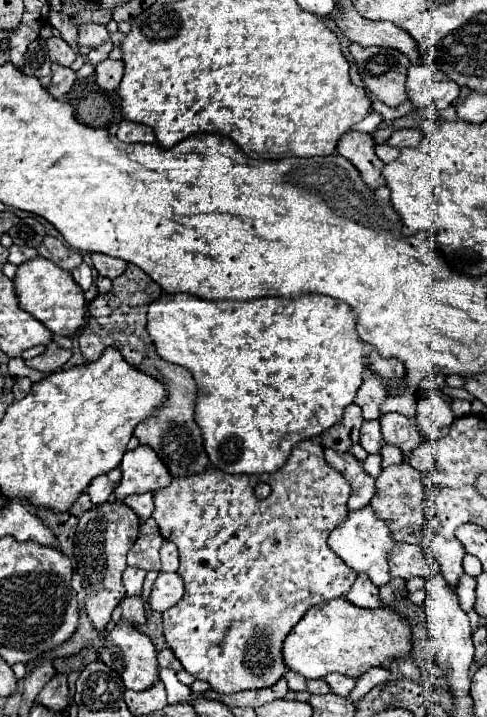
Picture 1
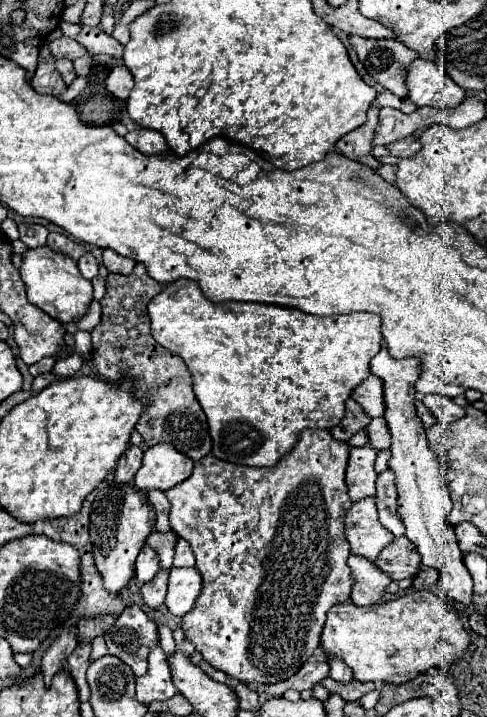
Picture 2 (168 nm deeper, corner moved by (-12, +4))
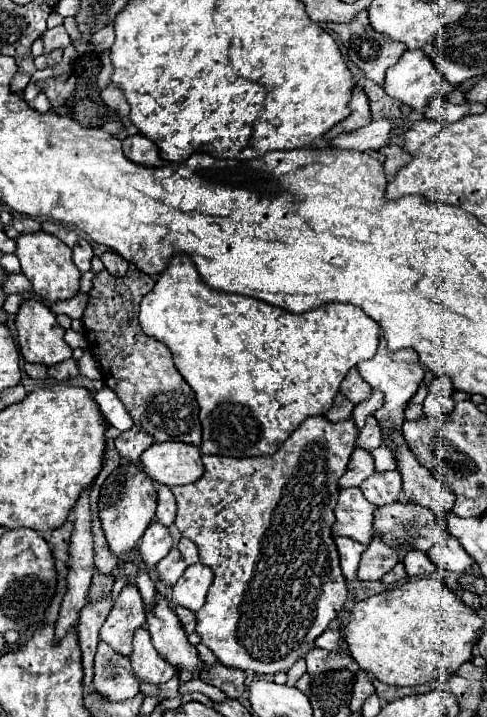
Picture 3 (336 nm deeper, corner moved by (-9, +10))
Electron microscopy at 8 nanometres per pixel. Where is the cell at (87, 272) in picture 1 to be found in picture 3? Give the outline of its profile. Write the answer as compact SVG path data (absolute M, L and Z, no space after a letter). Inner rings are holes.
M79 239L79 243L73 247L73 261L79 267L79 271L89 271L91 259L93 259L93 249L91 249L89 241Z

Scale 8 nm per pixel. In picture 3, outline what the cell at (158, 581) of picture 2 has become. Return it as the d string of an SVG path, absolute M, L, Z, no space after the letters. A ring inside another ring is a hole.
M173 547L173 549L157 563L155 573L157 573L159 581L163 581L163 583L167 583L167 585L173 585L173 583L183 575L185 569L187 569L187 563L183 561L181 553Z

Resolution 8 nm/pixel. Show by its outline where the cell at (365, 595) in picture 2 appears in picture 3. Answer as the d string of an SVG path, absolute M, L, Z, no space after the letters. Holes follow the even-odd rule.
M335 537L335 545L339 549L339 557L341 557L341 569L347 581L357 581L357 565L359 565L359 557L365 551L365 545L347 539L347 537Z

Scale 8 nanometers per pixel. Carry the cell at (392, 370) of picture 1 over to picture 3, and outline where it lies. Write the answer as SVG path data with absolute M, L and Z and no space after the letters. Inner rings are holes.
M381 337L379 339L379 349L375 353L375 357L371 357L369 361L363 361L361 365L357 365L357 371L359 375L375 389L375 391L381 391L385 395L383 399L383 405L373 413L375 419L379 421L381 425L381 433L383 433L383 439L385 439L385 445L397 453L397 445L393 443L391 435L397 431L401 433L401 427L405 423L405 407L409 403L409 399L415 395L415 391L419 389L419 383L423 381L423 375L425 375L425 369L423 365L419 363L419 357L415 353L415 349L399 349L399 351L389 351L387 349L387 343L385 339Z

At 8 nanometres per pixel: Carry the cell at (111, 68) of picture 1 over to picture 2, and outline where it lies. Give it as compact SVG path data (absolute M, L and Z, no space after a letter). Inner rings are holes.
M114 67L112 73L106 79L106 89L116 99L122 99L122 101L128 99L132 87L134 87L134 79L132 79L132 73L126 67Z

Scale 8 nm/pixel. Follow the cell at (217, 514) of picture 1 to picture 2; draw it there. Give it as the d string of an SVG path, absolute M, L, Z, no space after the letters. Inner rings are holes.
M304 429L292 447L292 453L286 453L280 463L272 467L246 467L246 465L234 465L228 461L222 461L214 455L206 455L194 465L192 475L166 491L166 497L172 505L170 509L170 525L172 531L186 539L196 555L196 569L202 573L204 579L204 591L200 599L196 601L196 607L182 617L182 627L188 635L188 639L196 645L196 649L202 653L202 657L218 671L224 671L226 675L242 681L242 683L280 683L288 677L292 677L314 653L314 649L320 645L320 633L326 623L326 613L330 607L338 603L346 603L350 599L352 591L352 579L346 565L346 559L350 555L348 543L344 539L344 515L346 509L352 505L346 489L346 465L348 465L348 443L340 443L332 439L332 435L326 429Z

